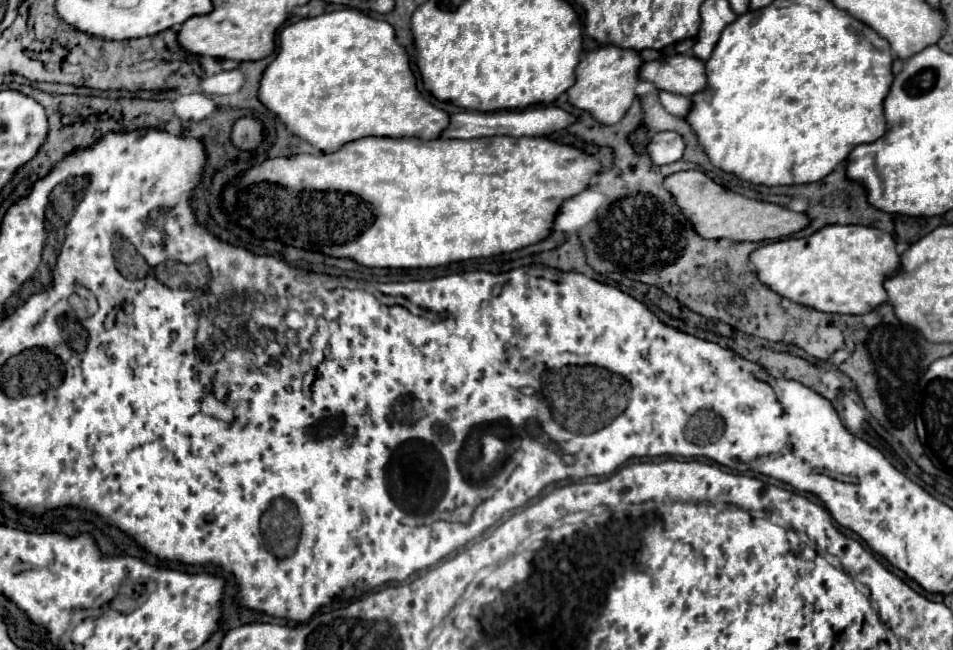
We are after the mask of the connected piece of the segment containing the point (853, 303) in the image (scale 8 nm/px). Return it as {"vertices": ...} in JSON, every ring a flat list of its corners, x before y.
{"vertices":[[824,226,808,238,786,238,750,254,758,278,780,296,822,312,868,314,888,300,884,280,900,268,896,242,888,232,868,226]]}

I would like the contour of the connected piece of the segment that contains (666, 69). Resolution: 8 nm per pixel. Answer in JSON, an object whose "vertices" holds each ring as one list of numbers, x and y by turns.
{"vertices":[[674,54,668,60,644,62,640,78,656,84,660,90,680,96,694,96,696,92,702,92,708,82,704,62,686,54]]}

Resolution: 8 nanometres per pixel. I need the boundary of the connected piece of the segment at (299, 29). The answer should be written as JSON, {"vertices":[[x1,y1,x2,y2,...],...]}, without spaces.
{"vertices":[[350,7,326,12,316,18,302,18,282,28,278,56,264,70,258,98,266,108,280,116,288,130,324,152,336,152,344,144,366,136,416,136,422,140,434,140,440,138,442,130,450,124,450,116,420,94,410,70,410,58,406,50,396,44,394,28,384,20,370,18]]}

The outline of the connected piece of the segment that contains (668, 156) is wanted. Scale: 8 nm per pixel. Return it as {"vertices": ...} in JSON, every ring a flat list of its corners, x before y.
{"vertices":[[664,132,664,134,654,134,650,144,648,144,648,154,652,162,656,164,672,164,682,158,684,154,684,138,676,132]]}

